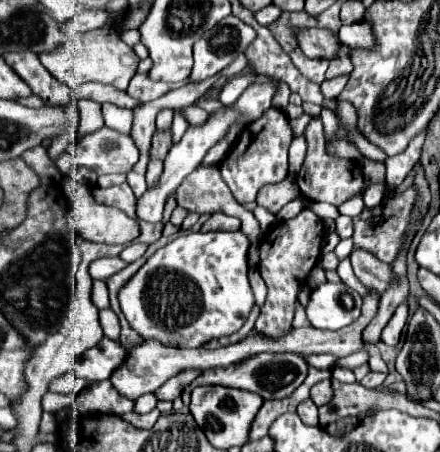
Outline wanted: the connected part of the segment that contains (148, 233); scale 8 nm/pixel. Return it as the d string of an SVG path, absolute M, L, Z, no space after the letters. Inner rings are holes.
M140 223L140 237L136 237L136 243L150 245L160 239L164 225L150 225L150 223Z

